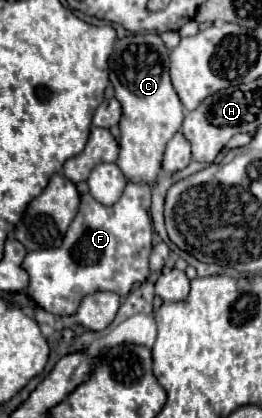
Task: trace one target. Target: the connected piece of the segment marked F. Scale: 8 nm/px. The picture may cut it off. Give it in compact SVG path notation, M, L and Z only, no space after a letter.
M128 182L122 198L114 206L104 206L96 202L90 194L80 196L80 208L68 226L68 232L60 248L52 250L32 250L22 260L22 268L28 272L30 282L24 290L40 308L50 314L70 316L78 308L84 296L98 290L116 292L126 296L136 282L144 282L150 276L148 258L152 250L152 220L150 220L150 186L146 182Z

